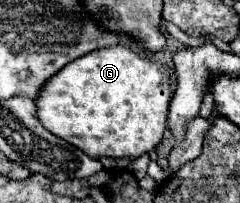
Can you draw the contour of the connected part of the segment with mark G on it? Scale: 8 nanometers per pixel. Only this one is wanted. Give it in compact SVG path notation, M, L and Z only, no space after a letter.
M129 46L89 52L61 68L35 100L39 122L91 158L129 158L159 146L171 102L167 66L149 60Z

